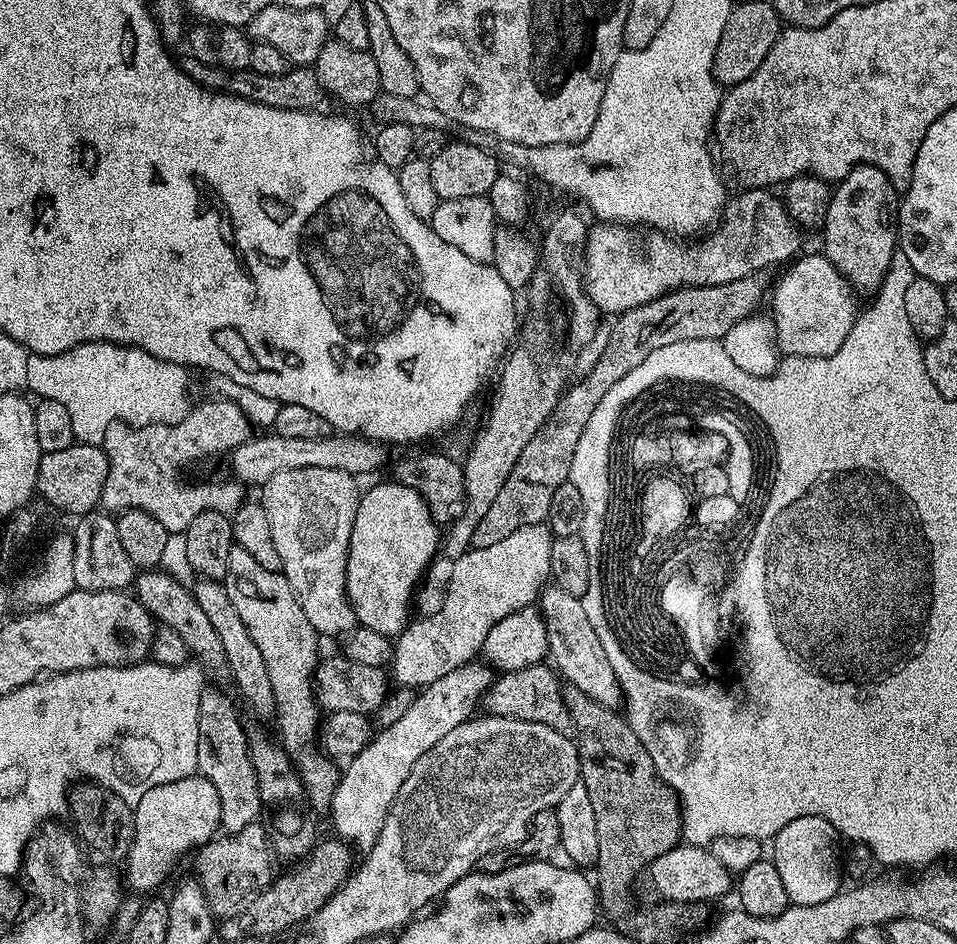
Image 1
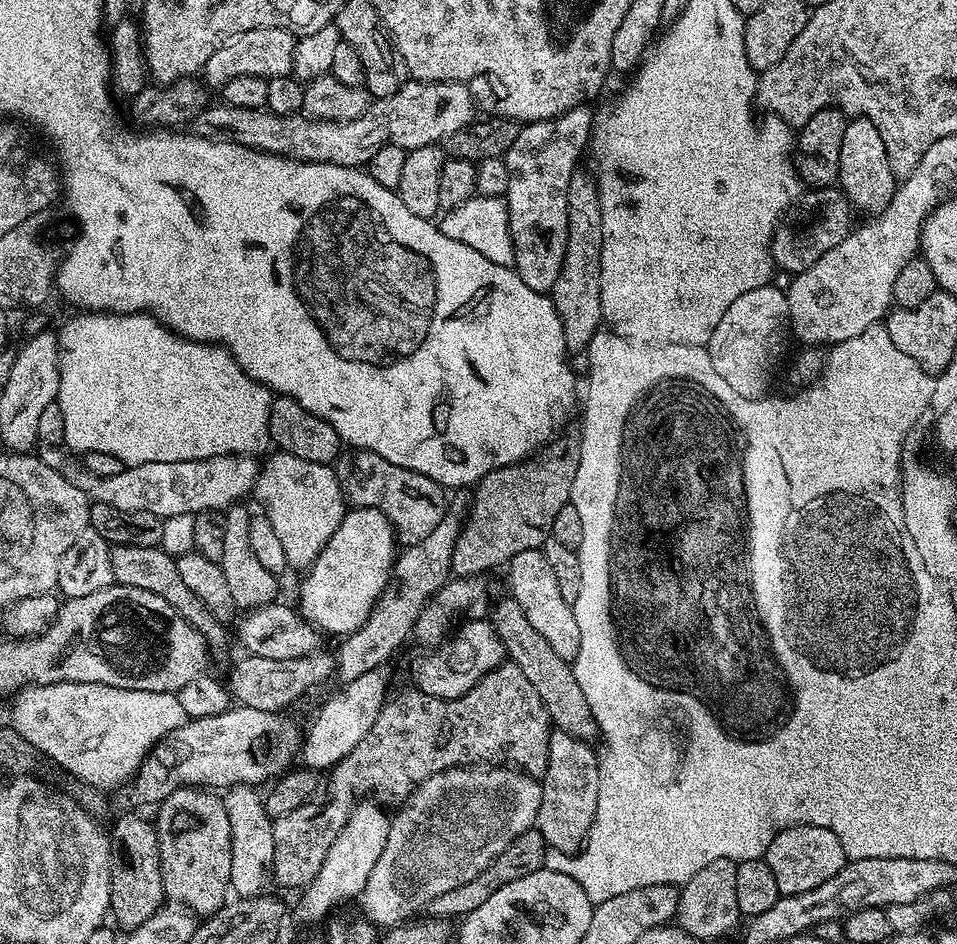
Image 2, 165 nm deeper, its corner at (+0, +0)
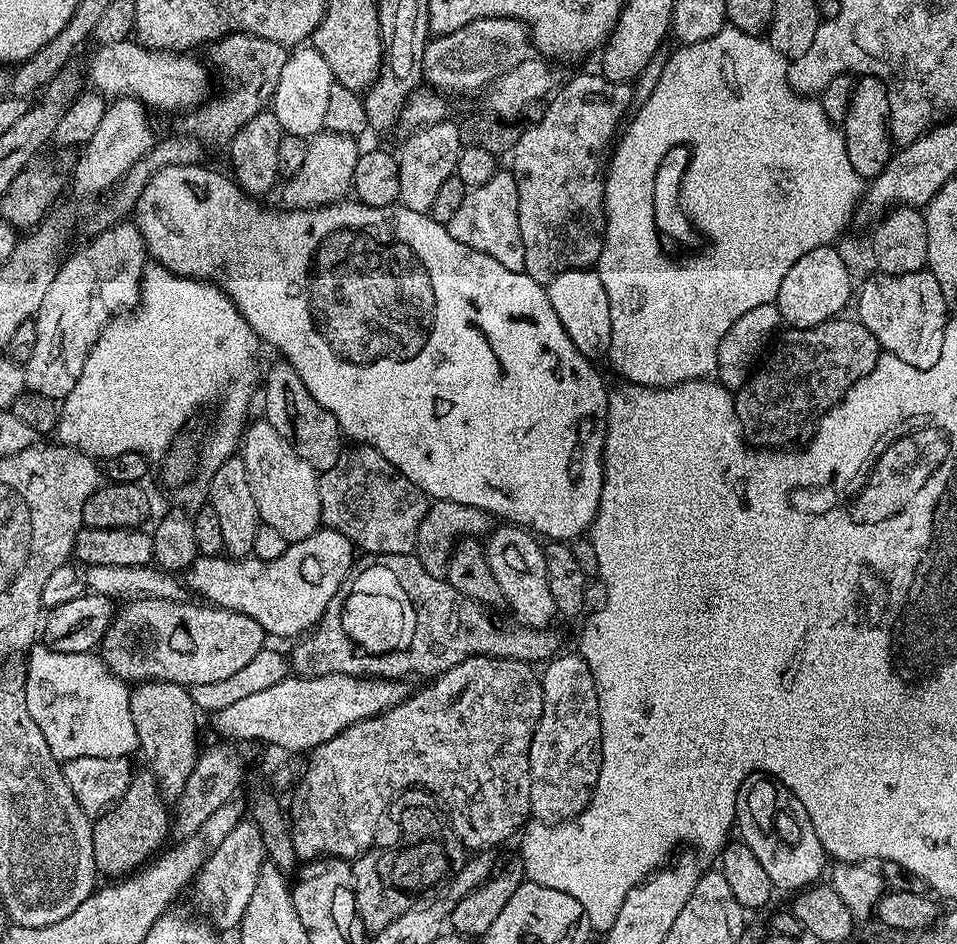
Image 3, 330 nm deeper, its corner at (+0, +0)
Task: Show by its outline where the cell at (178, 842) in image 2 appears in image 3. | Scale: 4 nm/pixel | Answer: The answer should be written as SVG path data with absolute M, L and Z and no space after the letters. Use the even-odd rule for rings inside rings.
M146 680L137 683L128 693L130 698L130 718L134 718L134 730L138 734L138 748L148 759L147 767L156 778L165 801L175 802L186 786L190 772L194 770L198 747L196 748L196 716L198 709L192 701L192 693L185 685L173 684L171 680Z

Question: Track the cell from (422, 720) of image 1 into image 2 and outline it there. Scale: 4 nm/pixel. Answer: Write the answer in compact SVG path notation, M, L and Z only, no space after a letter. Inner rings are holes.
M368 802L357 803L353 808L346 826L334 838L330 850L326 850L326 858L322 862L322 870L307 888L303 889L300 901L296 904L296 916L304 924L316 924L327 921L347 900L355 901L370 878L370 870L378 863L382 850L386 850L386 838L390 834L390 816L382 809L375 808Z

